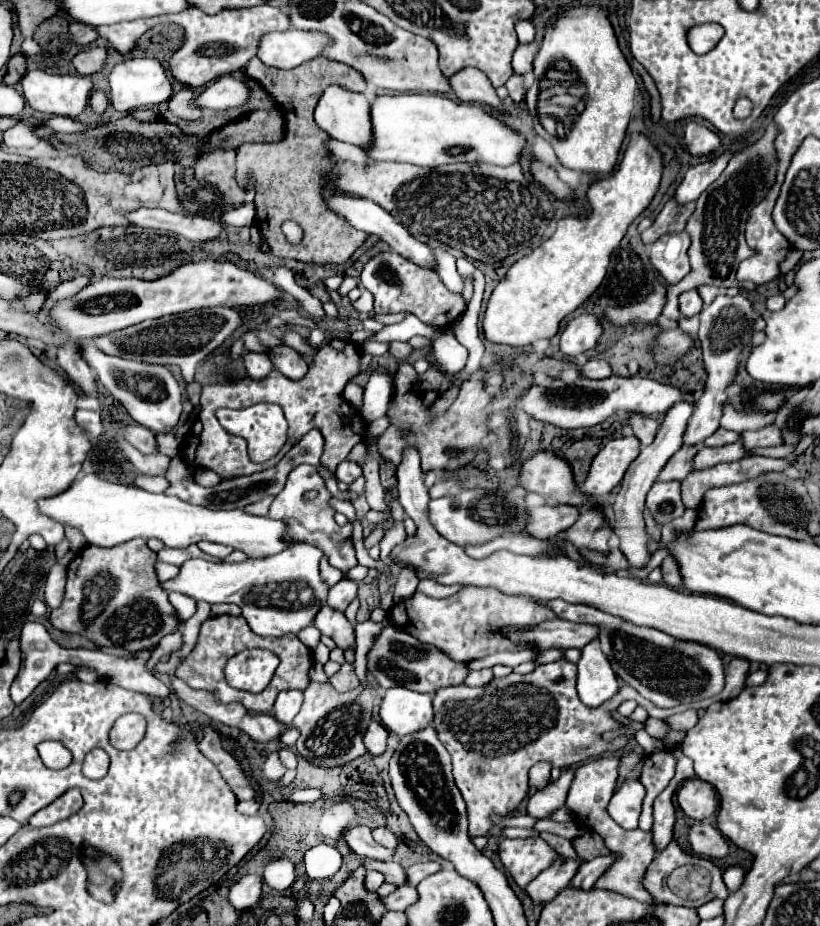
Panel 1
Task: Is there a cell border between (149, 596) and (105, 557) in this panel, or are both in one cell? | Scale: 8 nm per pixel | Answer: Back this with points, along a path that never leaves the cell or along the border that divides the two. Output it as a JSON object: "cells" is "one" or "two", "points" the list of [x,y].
{"cells":"one","points":[[125,575]]}

